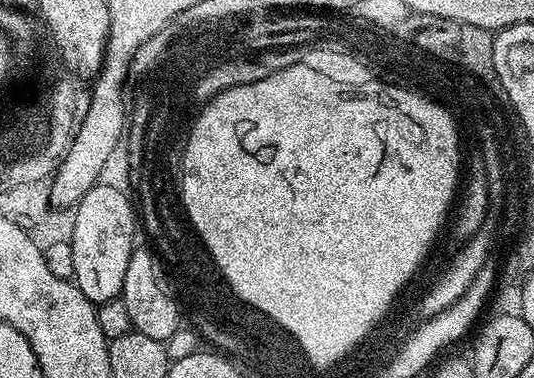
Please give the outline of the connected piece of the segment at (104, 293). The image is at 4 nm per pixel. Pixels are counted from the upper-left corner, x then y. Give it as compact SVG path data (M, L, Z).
M96 185L77 204L76 224L70 239L75 274L73 282L81 289L81 293L85 293L87 300L96 305L122 296L125 269L129 269L129 257L137 246L137 211L135 215L127 195L126 190Z

